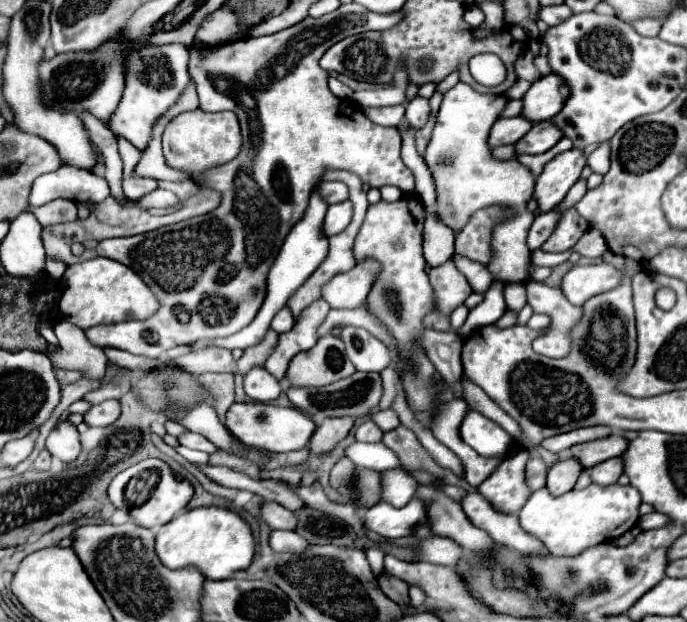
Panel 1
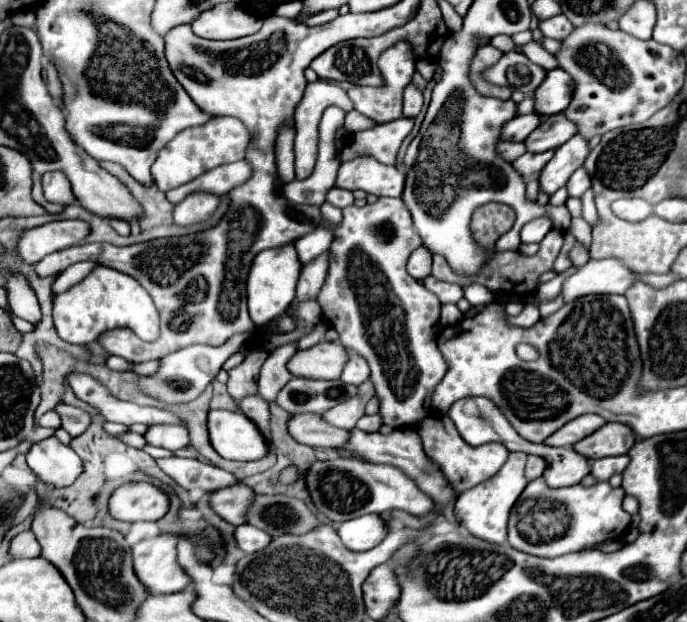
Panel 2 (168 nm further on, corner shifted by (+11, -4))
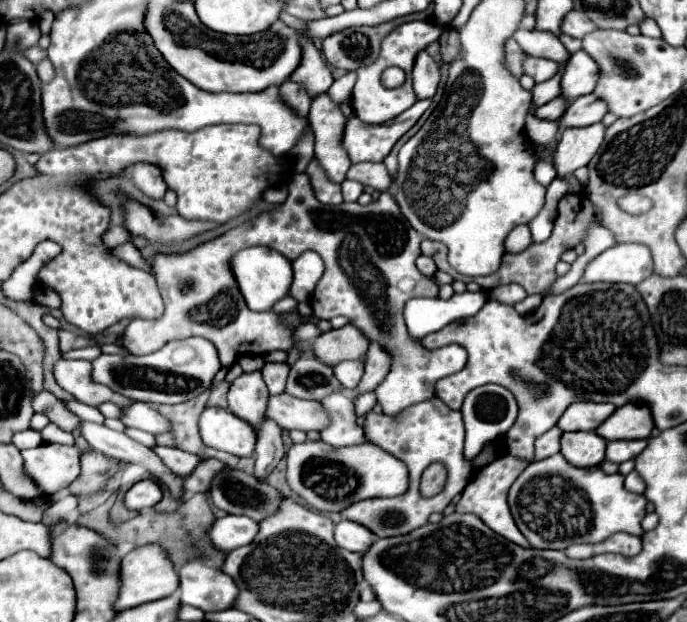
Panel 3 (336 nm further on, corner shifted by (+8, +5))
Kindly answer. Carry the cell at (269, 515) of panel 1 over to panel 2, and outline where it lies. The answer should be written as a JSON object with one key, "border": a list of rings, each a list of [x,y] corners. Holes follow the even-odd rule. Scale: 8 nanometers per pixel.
{"border":[[[243,482],[215,490],[211,492],[211,498],[209,498],[209,506],[233,526],[245,524],[245,510],[249,502],[253,502],[253,490]]]}

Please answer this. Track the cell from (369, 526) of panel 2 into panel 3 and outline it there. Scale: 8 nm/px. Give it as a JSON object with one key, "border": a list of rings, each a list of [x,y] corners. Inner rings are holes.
{"border":[[[342,519],[336,525],[334,537],[338,547],[346,551],[356,551],[356,553],[366,553],[376,539],[372,531],[364,529],[364,525],[356,525],[356,521],[348,521],[348,519]]]}

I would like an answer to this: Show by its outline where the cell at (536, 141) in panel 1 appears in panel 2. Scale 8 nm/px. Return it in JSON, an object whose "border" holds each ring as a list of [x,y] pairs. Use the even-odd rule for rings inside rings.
{"border":[[[553,114],[543,118],[541,126],[533,130],[533,134],[529,134],[525,144],[529,152],[545,152],[559,148],[575,134],[577,134],[575,122],[571,122],[565,114]]]}

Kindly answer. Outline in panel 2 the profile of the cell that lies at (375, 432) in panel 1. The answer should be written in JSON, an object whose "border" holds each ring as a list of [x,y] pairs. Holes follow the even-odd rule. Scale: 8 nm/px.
{"border":[[[291,414],[287,430],[293,440],[311,448],[339,448],[349,438],[347,430],[331,426],[317,414]]]}

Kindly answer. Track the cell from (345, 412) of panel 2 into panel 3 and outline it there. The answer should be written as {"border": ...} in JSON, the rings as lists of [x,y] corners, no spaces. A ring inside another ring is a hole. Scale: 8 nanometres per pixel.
{"border":[[[370,343],[368,355],[366,355],[366,371],[364,371],[364,377],[358,383],[358,387],[350,391],[350,399],[354,401],[358,395],[368,393],[368,391],[374,391],[376,385],[380,385],[380,381],[384,381],[388,369],[390,369],[390,355],[380,345]]]}

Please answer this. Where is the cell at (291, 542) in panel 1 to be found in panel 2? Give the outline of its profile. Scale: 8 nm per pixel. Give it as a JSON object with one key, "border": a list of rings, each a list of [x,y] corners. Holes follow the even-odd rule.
{"border":[[[241,524],[235,528],[235,542],[237,542],[237,548],[243,550],[245,554],[253,554],[257,550],[263,550],[271,538],[269,534],[253,528],[253,526],[247,526],[247,524]]]}

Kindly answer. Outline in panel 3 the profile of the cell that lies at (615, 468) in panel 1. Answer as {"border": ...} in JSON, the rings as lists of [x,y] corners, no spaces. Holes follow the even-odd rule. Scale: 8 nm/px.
{"border":[[[638,439],[638,441],[610,441],[606,445],[606,461],[624,463],[628,459],[634,459],[636,455],[640,455],[644,445],[646,445],[644,439]]]}

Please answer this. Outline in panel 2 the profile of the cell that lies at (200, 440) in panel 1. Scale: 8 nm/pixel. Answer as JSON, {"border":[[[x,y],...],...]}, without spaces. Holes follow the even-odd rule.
{"border":[[[153,424],[143,434],[145,442],[151,446],[179,450],[189,444],[189,434],[185,434],[185,426],[179,424]]]}

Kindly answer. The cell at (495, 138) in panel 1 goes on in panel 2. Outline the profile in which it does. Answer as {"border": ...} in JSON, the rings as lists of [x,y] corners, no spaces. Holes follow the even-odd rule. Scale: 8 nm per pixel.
{"border":[[[537,112],[527,114],[527,116],[517,116],[517,118],[513,118],[505,124],[505,130],[501,132],[503,134],[501,138],[523,142],[539,124],[541,124],[541,114],[537,114]]]}

